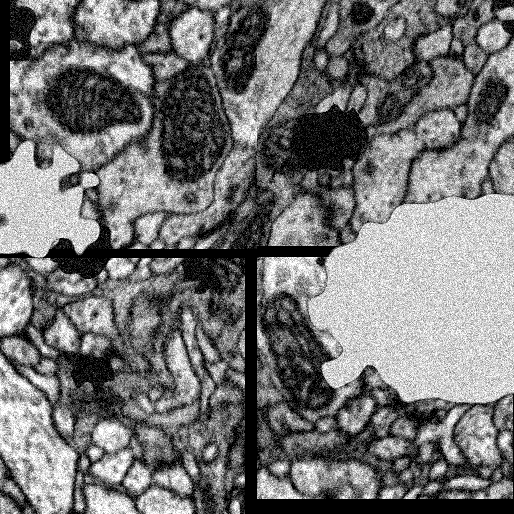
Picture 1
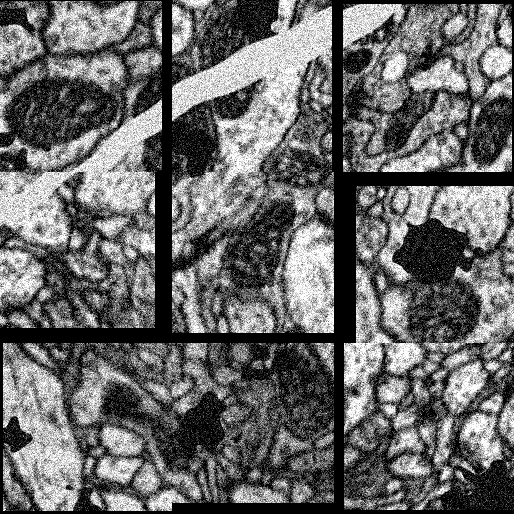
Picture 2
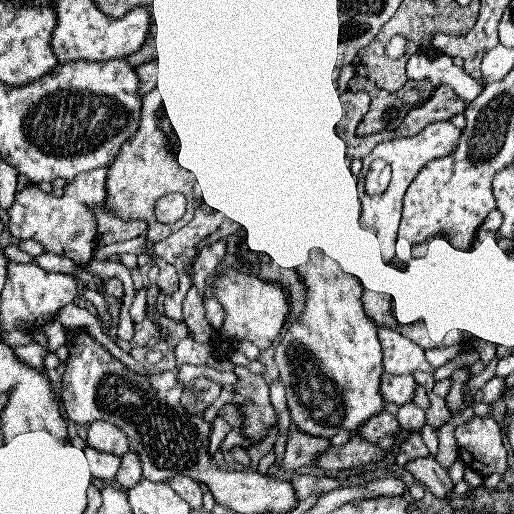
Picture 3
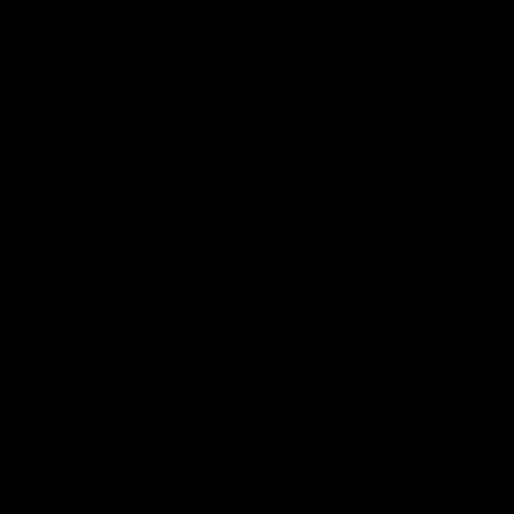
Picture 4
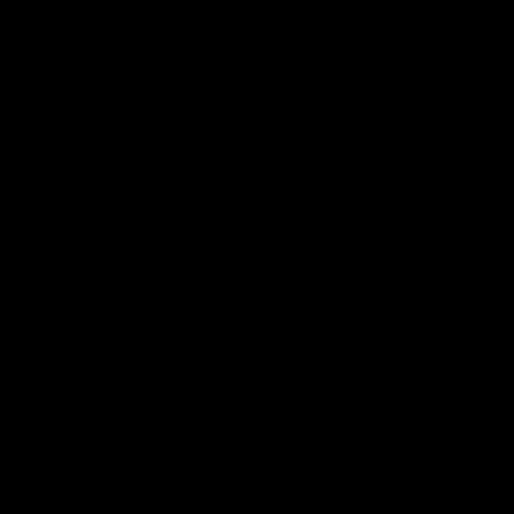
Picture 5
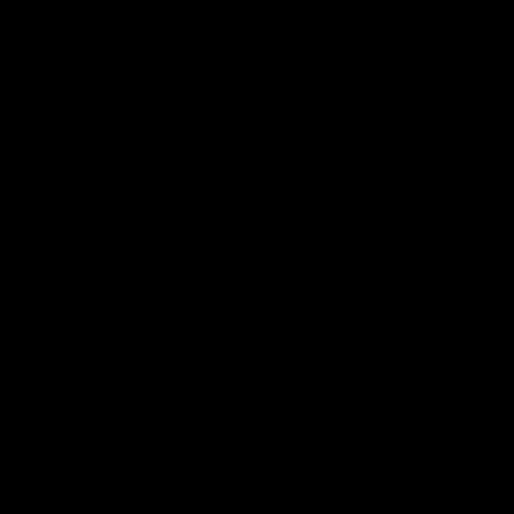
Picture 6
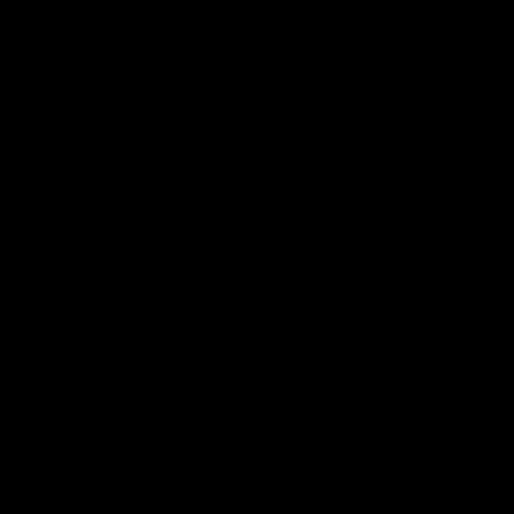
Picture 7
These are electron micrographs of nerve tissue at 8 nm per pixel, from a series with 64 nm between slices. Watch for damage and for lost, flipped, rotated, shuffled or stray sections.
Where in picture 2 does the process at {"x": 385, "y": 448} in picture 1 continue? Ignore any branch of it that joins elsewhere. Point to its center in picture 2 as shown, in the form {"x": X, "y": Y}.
{"x": 406, "y": 465}

